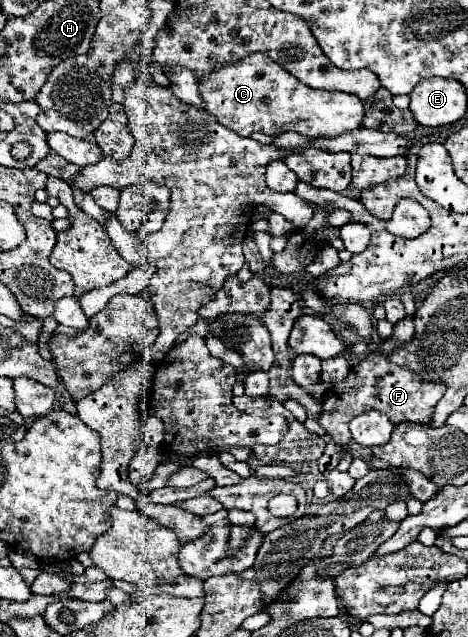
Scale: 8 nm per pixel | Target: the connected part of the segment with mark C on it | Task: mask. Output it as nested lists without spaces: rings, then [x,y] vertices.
[[[258,52],[236,64],[216,64],[216,72],[208,76],[208,80],[198,80],[198,84],[206,110],[214,114],[220,124],[240,136],[250,136],[254,132],[264,132],[270,136],[298,132],[310,138],[334,138],[342,132],[360,128],[364,118],[360,98],[346,92],[324,92],[300,84],[288,70]]]

